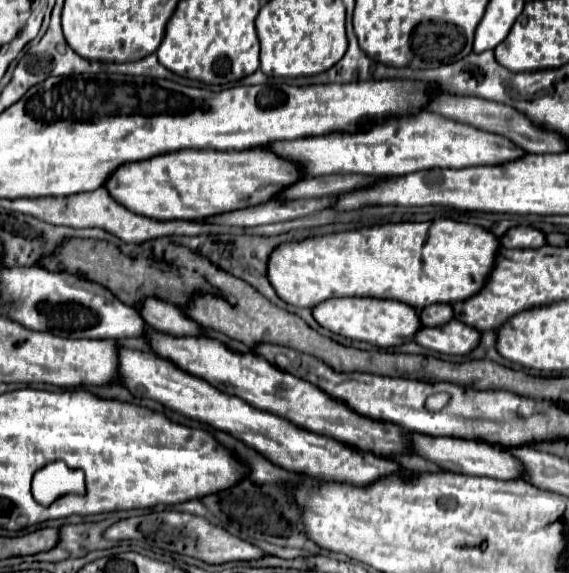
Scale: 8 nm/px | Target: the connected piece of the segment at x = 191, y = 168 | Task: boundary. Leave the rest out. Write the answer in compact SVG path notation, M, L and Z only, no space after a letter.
M265 149L247 151L171 151L153 159L119 165L105 181L109 195L129 211L155 219L205 219L217 213L243 209L269 201L277 189L291 185L299 173Z

